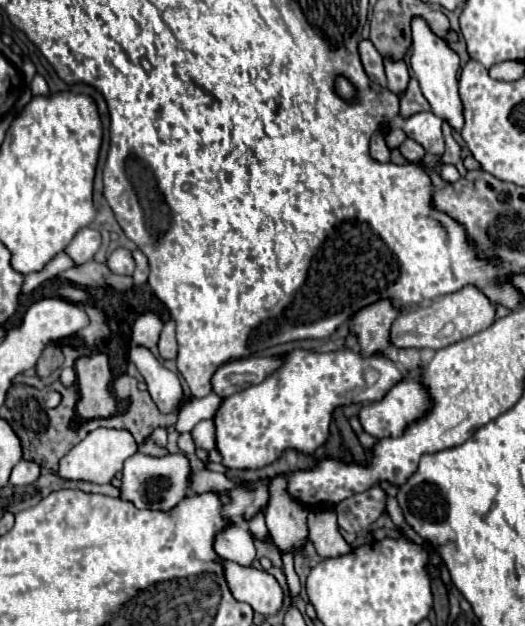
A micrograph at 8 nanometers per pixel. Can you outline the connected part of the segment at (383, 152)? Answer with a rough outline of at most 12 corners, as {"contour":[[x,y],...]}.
{"contour":[[379,132],[371,138],[369,154],[375,162],[389,162],[389,148]]}

